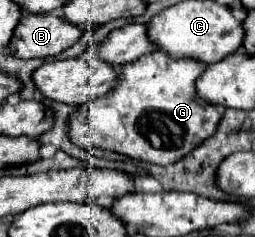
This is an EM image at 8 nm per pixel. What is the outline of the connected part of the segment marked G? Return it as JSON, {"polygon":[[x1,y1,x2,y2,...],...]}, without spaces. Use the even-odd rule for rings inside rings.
{"polygon":[[153,51,131,65,123,65,123,69,119,73,119,85,109,95,97,97,97,99,81,105,71,115,71,119,69,119,71,141,89,151,101,147,101,149,117,151,117,153,133,157,133,159,157,163,157,165,169,165,169,163,179,161,189,151,193,151,197,145,201,145,201,141,209,139,217,131,219,121,223,117,221,107,203,101,203,97,199,97,199,93,197,93,195,81,205,73,205,69,207,69,207,65,201,61,193,61,189,57,171,57,165,51],[105,111,109,111,109,115,113,115,113,121,103,119,103,117,107,117]]}

